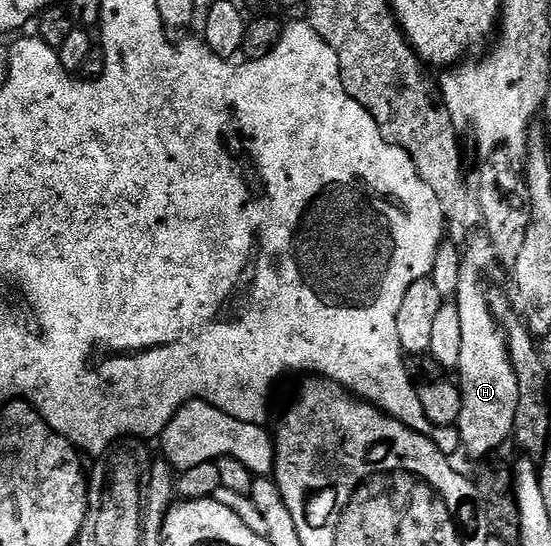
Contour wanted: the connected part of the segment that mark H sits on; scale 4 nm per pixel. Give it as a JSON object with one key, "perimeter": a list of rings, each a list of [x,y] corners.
{"perimeter":[[[474,239],[468,245],[469,250],[464,251],[461,281],[455,297],[463,333],[463,347],[459,350],[459,366],[456,369],[461,375],[461,413],[455,427],[464,455],[485,458],[488,452],[495,451],[513,435],[515,410],[519,406],[519,382],[509,357],[505,333],[489,309],[490,293],[485,292],[485,271],[495,264],[493,247],[488,239],[480,239]]]}

